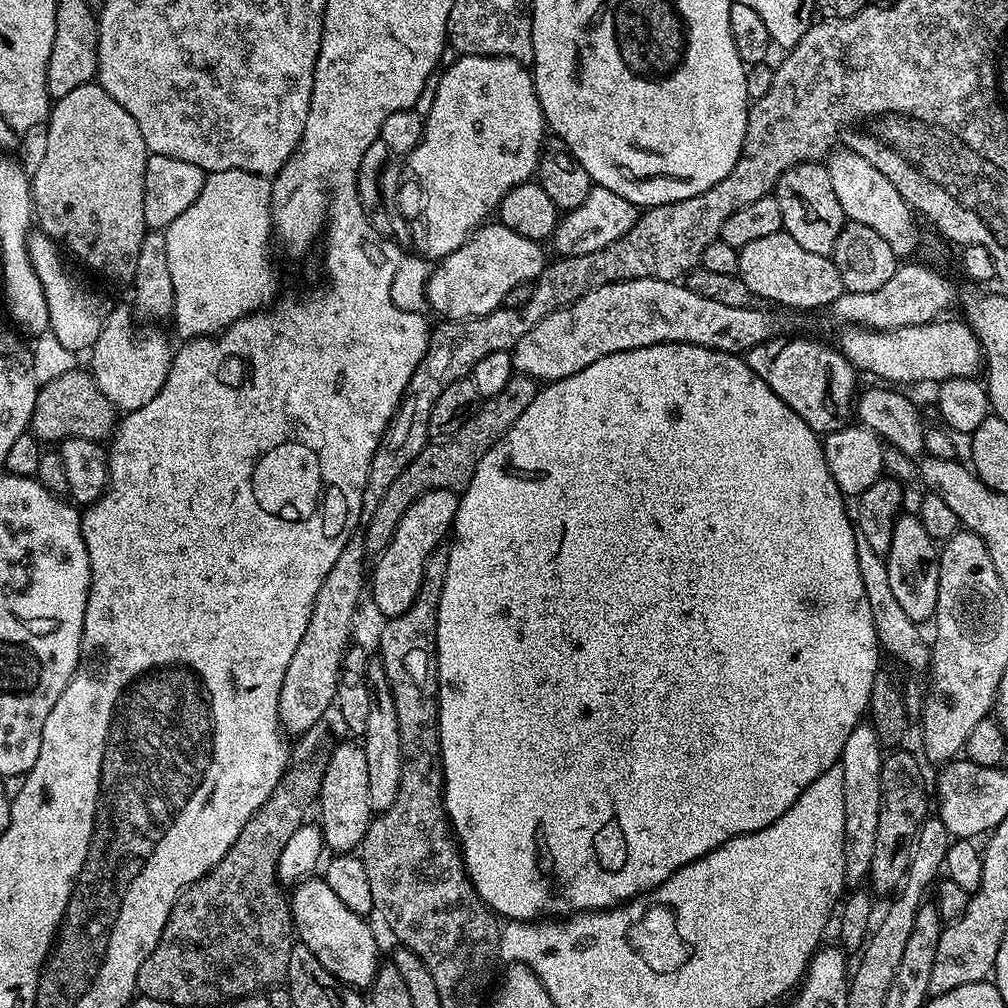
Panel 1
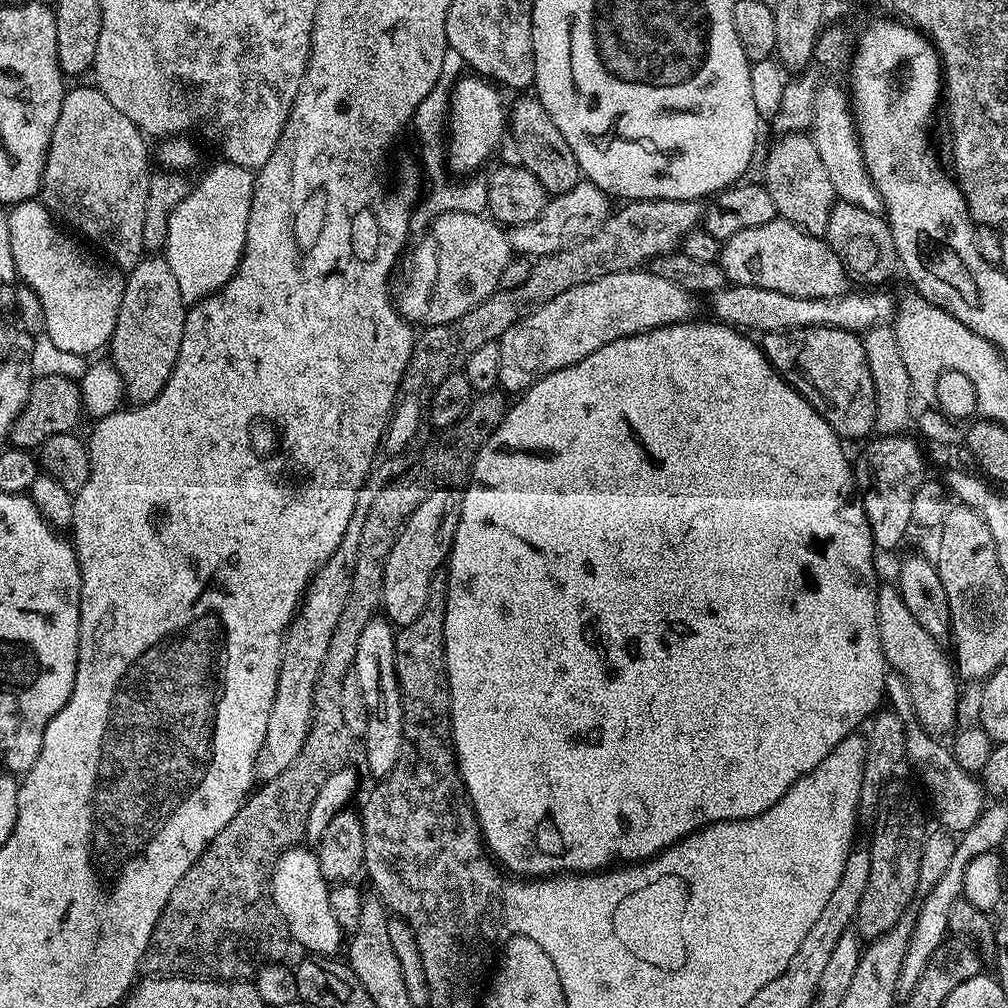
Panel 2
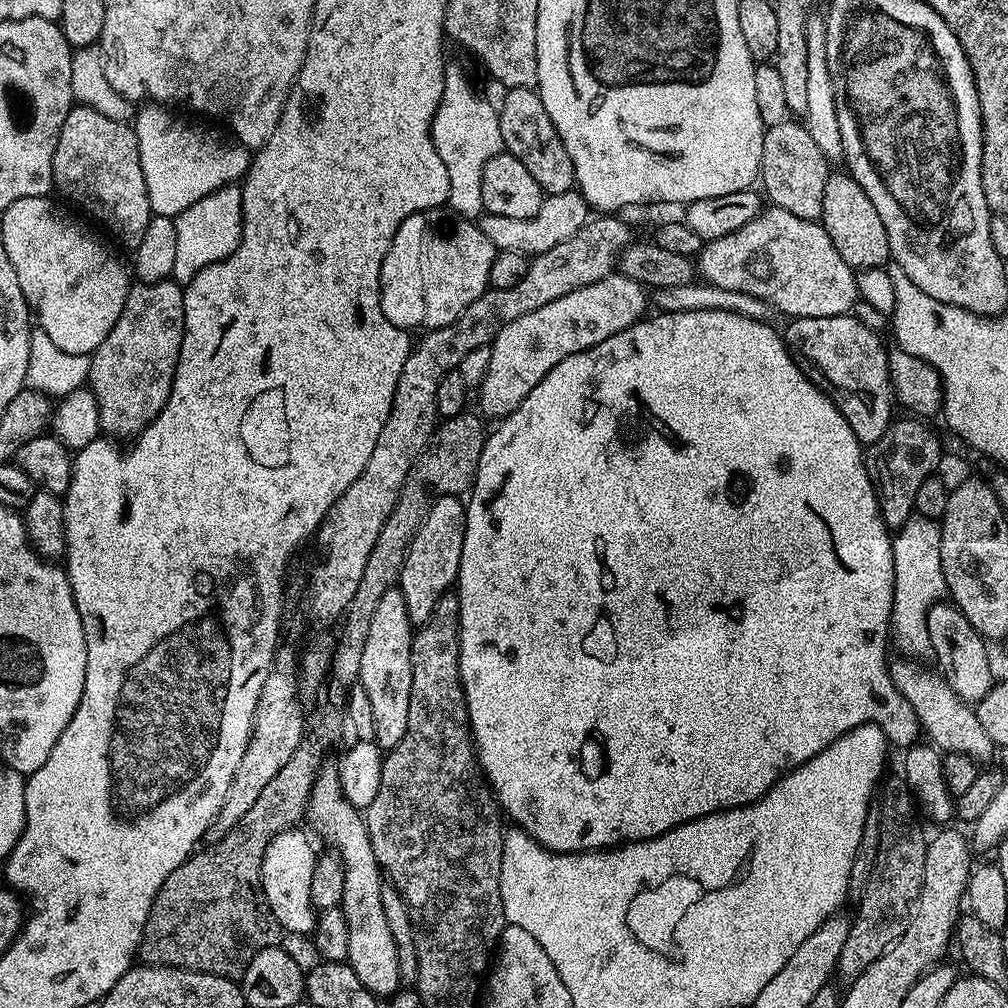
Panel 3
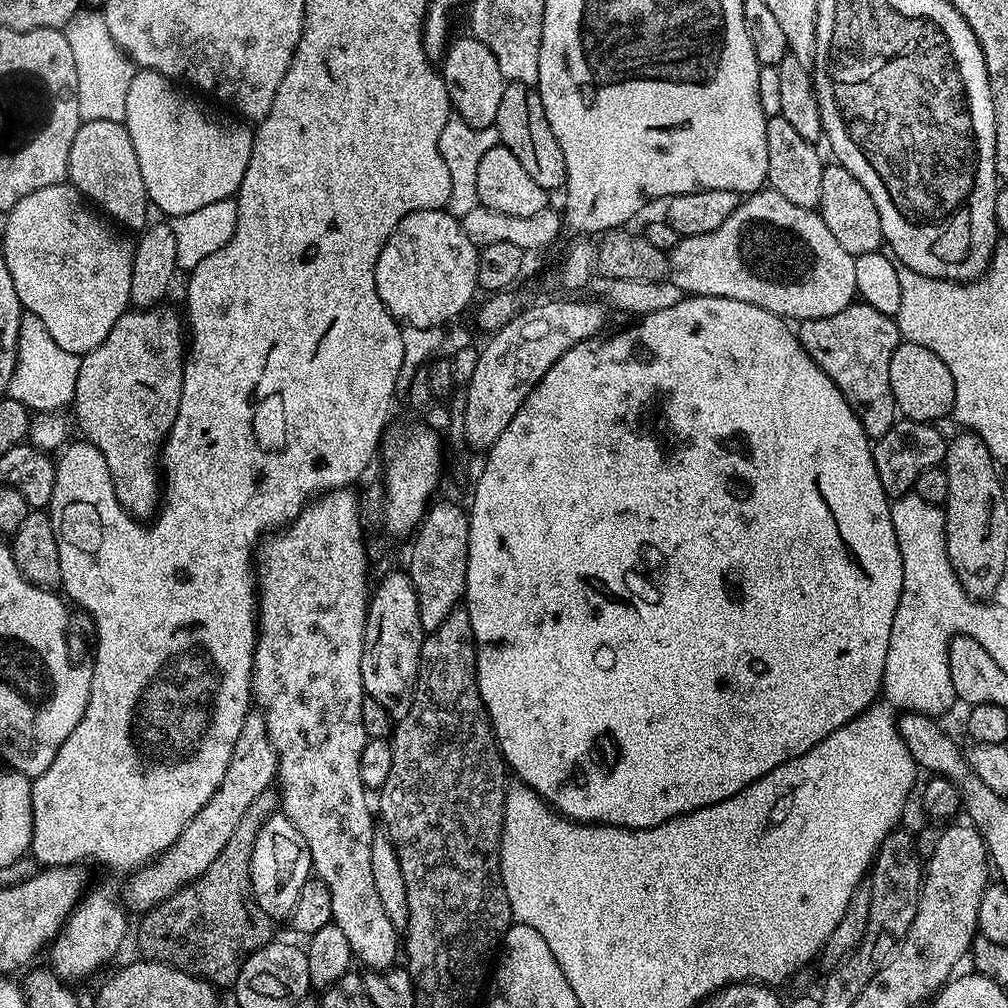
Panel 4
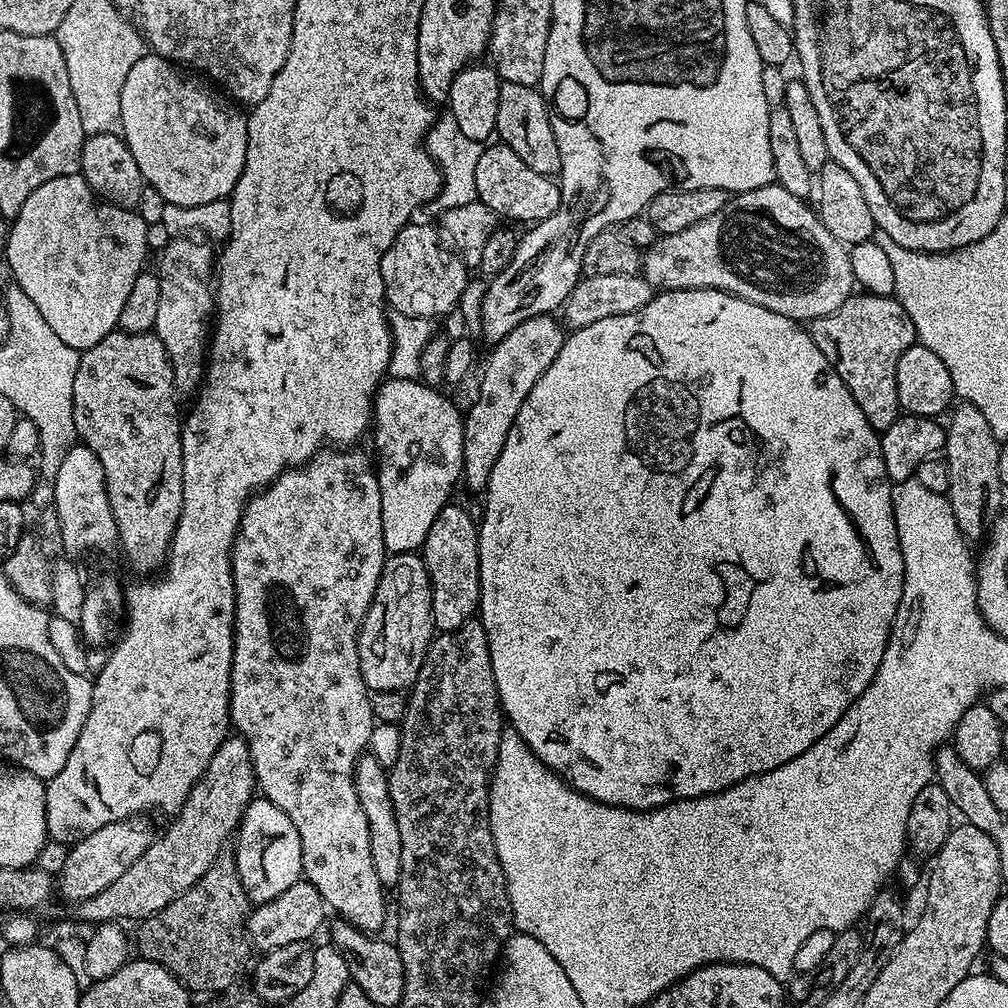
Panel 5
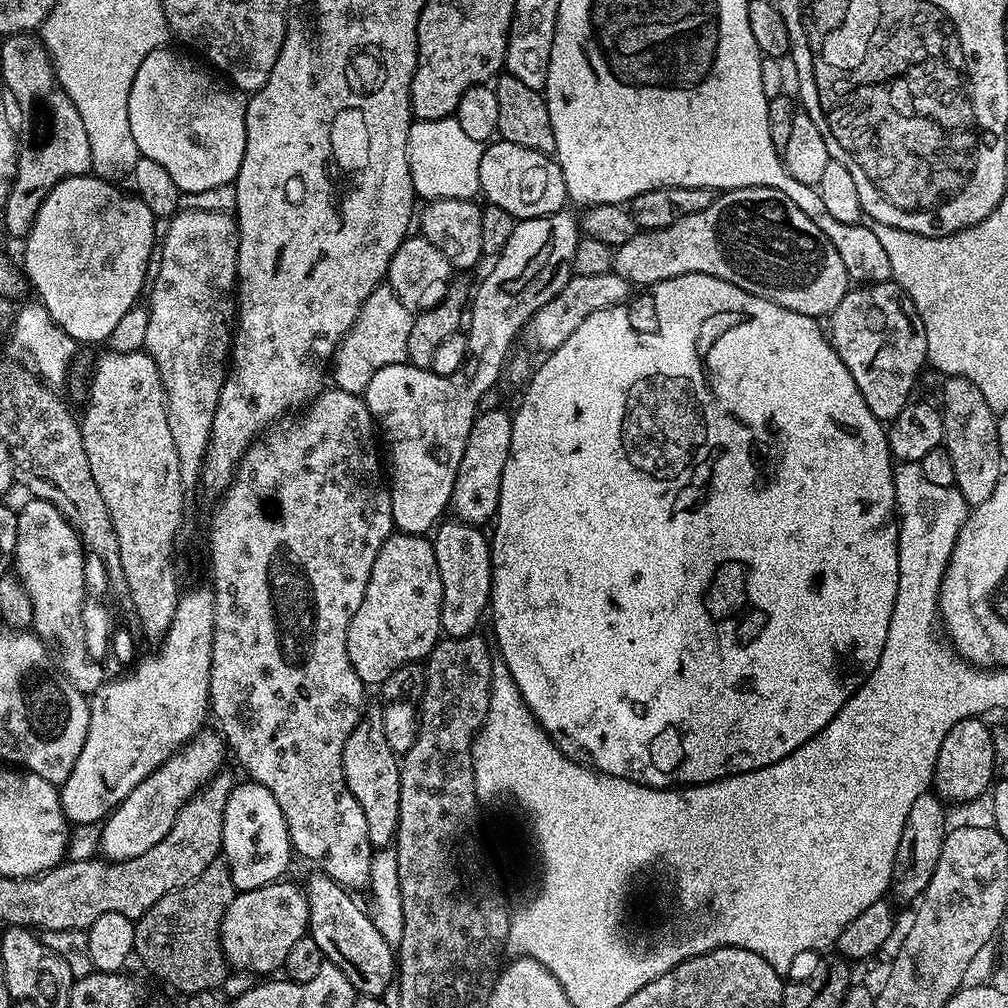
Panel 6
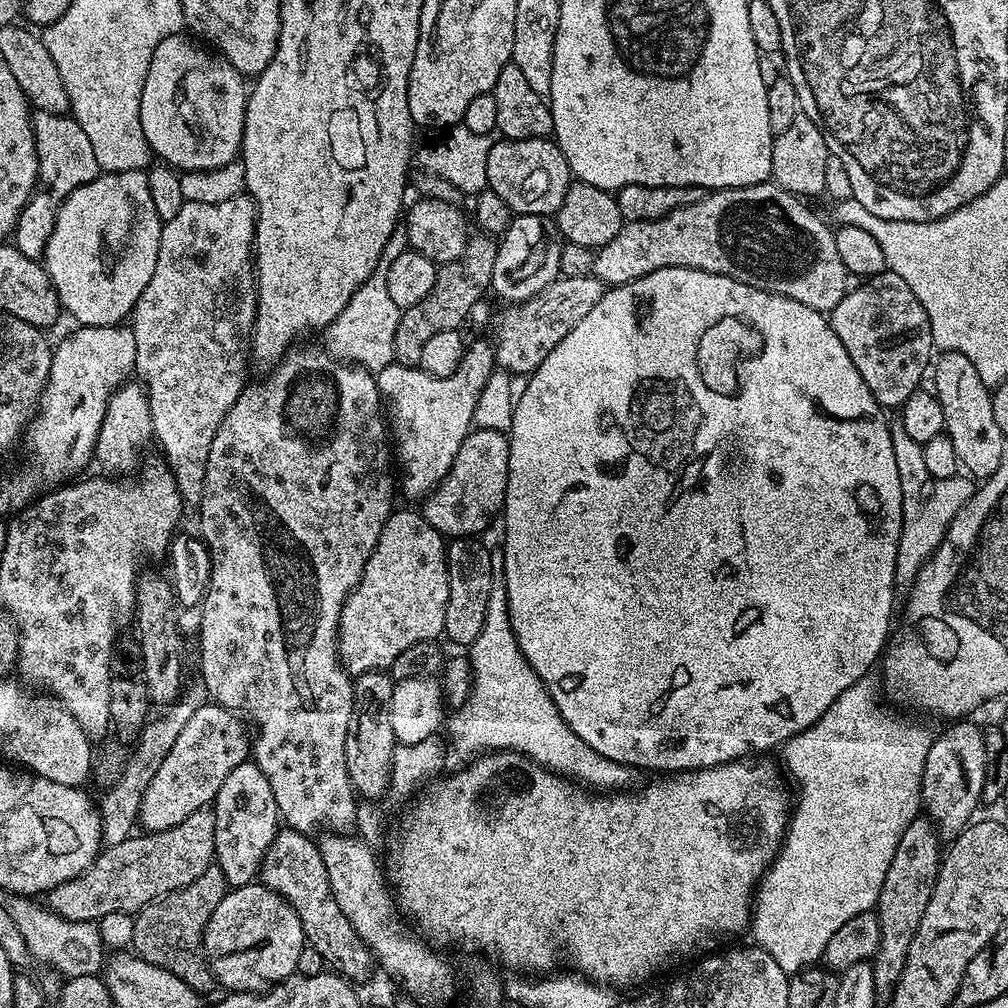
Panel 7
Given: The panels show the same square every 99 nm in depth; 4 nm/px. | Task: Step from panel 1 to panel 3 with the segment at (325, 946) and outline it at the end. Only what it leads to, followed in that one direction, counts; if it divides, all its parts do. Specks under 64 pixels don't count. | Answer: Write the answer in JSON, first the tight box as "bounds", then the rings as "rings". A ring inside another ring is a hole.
{"bounds":[260,830,318,933],"rings":[[[300,830],[278,834],[266,846],[260,881],[266,902],[285,933],[311,933],[315,929],[318,913],[310,902],[310,878],[314,878],[317,855],[317,849],[312,849],[311,842]]]}

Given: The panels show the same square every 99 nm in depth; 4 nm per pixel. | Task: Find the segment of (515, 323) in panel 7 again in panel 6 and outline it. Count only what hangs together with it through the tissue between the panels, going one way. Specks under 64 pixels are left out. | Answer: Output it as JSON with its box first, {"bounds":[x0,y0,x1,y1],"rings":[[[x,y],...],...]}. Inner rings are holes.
{"bounds":[526,272,630,354],"rings":[[[617,272],[589,276],[573,275],[560,293],[550,302],[546,302],[542,310],[538,310],[530,317],[526,325],[528,340],[532,344],[537,344],[542,350],[541,353],[551,354],[555,348],[562,346],[562,342],[566,342],[566,338],[570,338],[570,334],[574,334],[574,330],[578,330],[578,326],[582,326],[582,322],[586,322],[586,318],[590,318],[590,314],[606,310],[615,304],[625,303],[629,296],[630,285]]]}

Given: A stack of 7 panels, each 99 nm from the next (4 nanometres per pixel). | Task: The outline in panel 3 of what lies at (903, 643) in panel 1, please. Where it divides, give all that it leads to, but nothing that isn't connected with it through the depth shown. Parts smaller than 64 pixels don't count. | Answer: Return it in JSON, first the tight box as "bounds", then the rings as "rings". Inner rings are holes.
{"bounds":[888,658,996,762],"rings":[[[912,658],[893,659],[888,666],[888,673],[895,688],[914,706],[915,716],[918,717],[921,731],[939,751],[943,753],[965,753],[977,762],[990,759],[996,746],[986,735],[986,730],[979,725],[975,709],[965,700],[958,698],[953,688],[946,682],[939,671],[927,672],[919,668],[917,661]]]}

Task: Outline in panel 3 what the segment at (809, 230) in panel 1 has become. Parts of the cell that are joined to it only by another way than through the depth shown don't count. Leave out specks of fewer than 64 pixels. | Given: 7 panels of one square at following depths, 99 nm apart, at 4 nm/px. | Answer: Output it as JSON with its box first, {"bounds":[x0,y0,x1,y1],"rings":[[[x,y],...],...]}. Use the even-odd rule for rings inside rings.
{"bounds":[759,118,830,221],"rings":[[[785,118],[776,125],[765,127],[762,142],[762,162],[759,183],[764,183],[762,192],[773,205],[782,210],[790,210],[794,218],[819,221],[822,214],[822,193],[830,175],[830,162],[818,150],[814,138],[810,138],[803,123],[796,124],[792,118]]]}

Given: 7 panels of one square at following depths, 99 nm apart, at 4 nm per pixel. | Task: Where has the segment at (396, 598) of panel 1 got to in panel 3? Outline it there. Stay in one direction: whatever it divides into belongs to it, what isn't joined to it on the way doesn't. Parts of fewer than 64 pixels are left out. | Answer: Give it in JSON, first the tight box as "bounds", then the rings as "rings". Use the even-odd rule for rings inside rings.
{"bounds":[398,496,467,626],"rings":[[[460,496],[438,498],[438,502],[430,506],[422,526],[410,542],[408,553],[402,562],[398,587],[404,599],[406,614],[414,626],[425,624],[430,614],[434,614],[438,598],[442,598],[442,594],[455,585],[462,562],[462,542],[467,513],[465,501]]]}

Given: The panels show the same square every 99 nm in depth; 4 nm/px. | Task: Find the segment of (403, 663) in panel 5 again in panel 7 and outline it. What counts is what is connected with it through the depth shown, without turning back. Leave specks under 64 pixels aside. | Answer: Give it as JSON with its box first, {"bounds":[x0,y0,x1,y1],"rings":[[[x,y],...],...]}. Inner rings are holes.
{"bounds":[336,510,450,676],"rings":[[[396,510],[388,517],[362,578],[342,606],[336,654],[349,676],[391,669],[394,658],[414,642],[439,641],[444,636],[446,598],[450,598],[447,557],[445,537],[419,511]]]}

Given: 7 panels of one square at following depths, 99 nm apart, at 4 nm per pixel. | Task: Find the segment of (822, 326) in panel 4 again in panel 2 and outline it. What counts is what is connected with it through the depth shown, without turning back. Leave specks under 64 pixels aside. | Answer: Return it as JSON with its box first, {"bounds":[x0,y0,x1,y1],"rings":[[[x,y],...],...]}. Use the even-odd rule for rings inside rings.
{"bounds":[762,328,876,441],"rings":[[[799,328],[789,332],[766,332],[762,336],[762,347],[764,357],[772,364],[773,370],[794,391],[801,392],[808,399],[810,406],[814,406],[814,410],[826,418],[826,422],[837,436],[848,441],[873,435],[876,414],[875,384],[874,378],[871,377],[863,339],[857,333],[841,328]]]}

